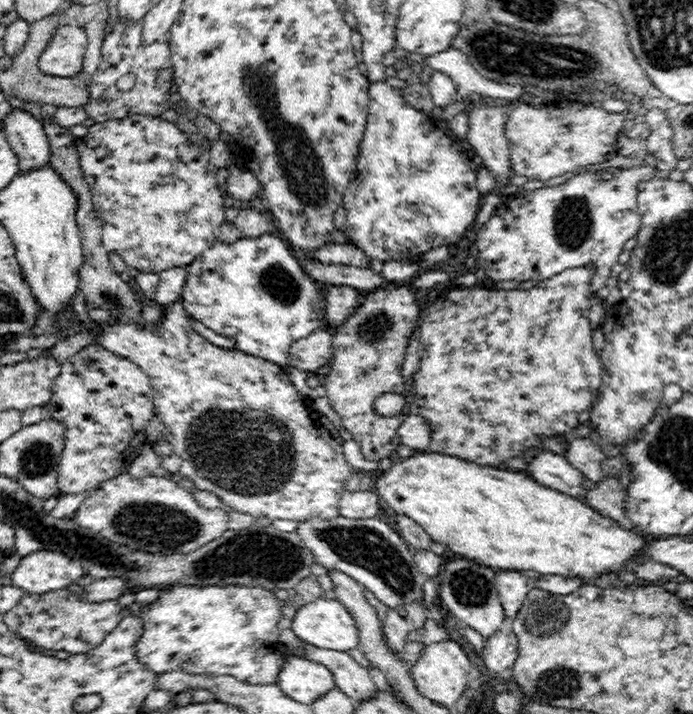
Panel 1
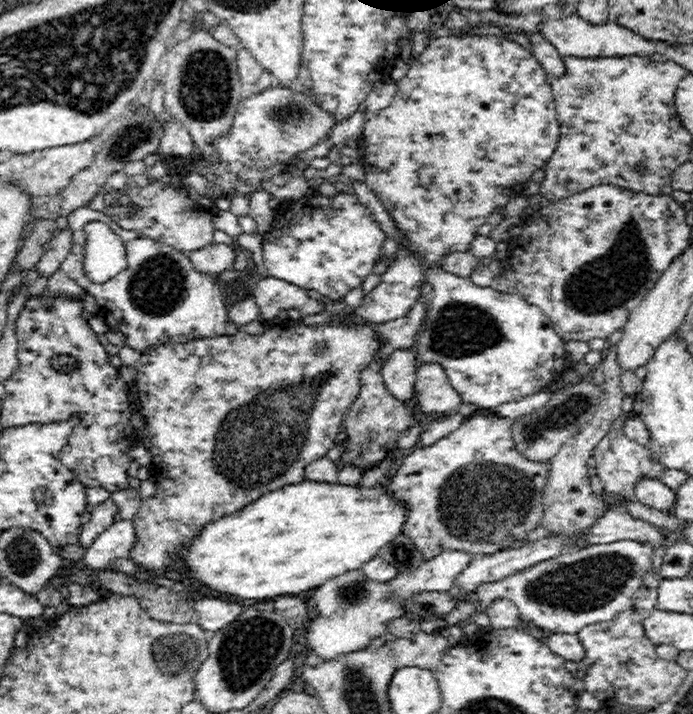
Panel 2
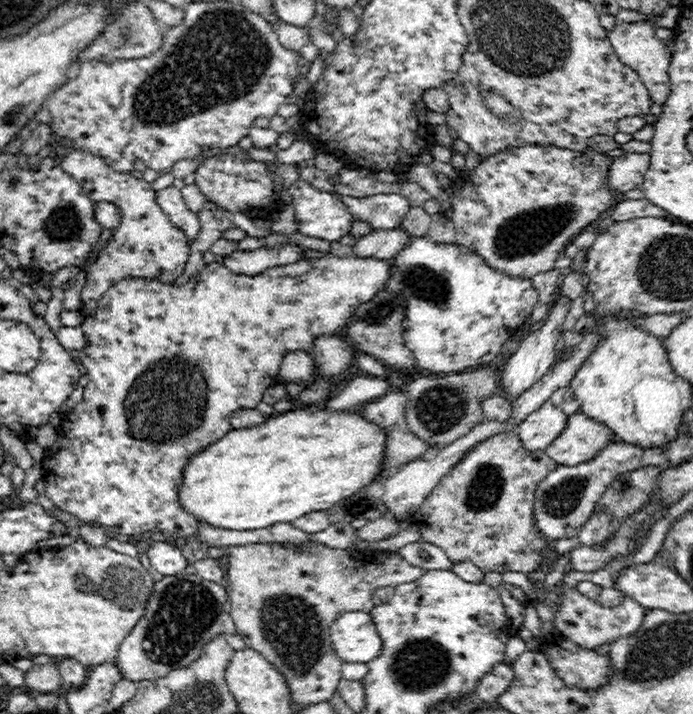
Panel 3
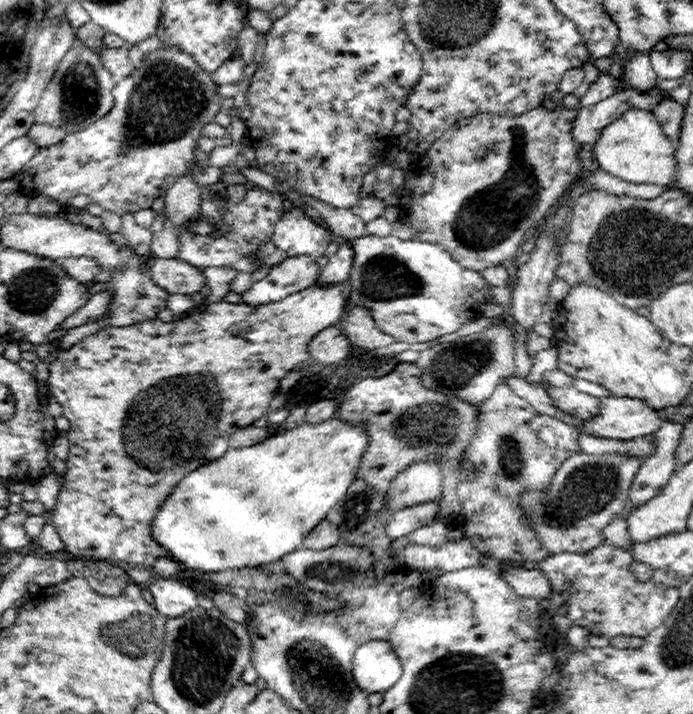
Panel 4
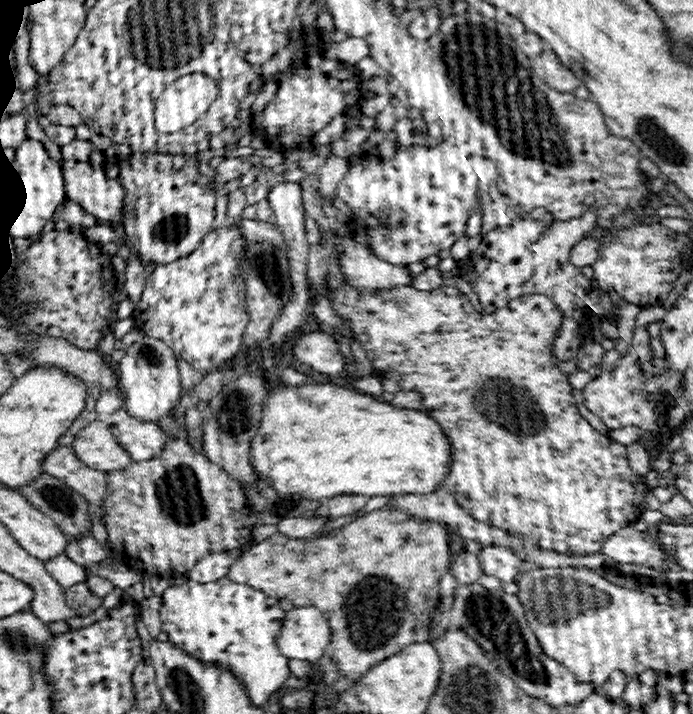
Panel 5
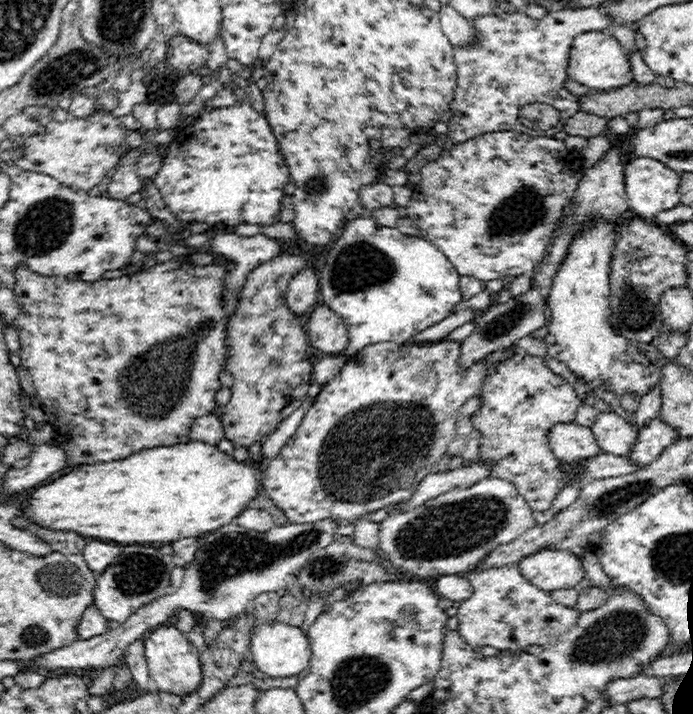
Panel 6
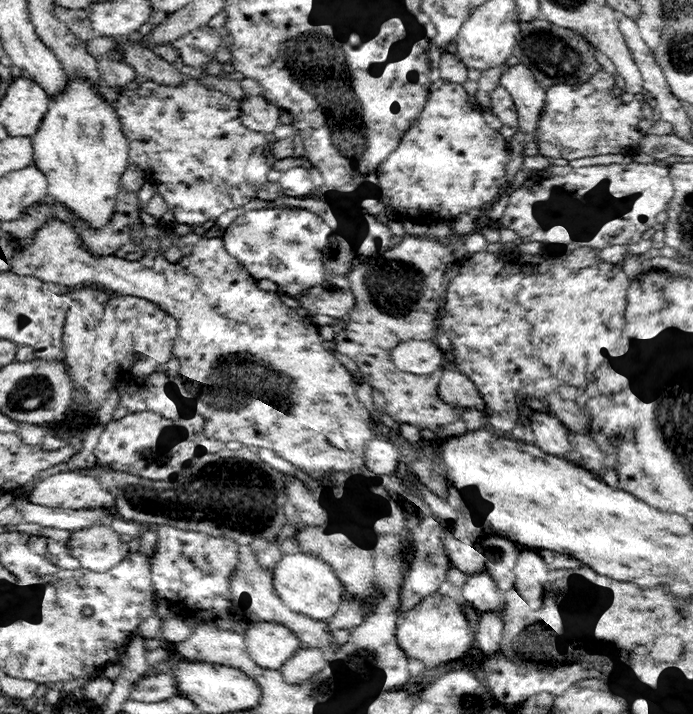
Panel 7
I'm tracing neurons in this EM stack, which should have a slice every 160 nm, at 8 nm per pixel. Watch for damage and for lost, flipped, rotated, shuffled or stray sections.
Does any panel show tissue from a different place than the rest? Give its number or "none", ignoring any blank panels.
none

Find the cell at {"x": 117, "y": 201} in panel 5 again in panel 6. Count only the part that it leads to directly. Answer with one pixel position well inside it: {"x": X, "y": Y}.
{"x": 686, "y": 146}

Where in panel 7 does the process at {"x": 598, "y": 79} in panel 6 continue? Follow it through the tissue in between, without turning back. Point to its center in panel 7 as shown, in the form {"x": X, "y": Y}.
{"x": 116, "y": 17}

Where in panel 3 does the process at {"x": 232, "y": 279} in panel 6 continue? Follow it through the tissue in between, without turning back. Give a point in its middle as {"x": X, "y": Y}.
{"x": 170, "y": 198}

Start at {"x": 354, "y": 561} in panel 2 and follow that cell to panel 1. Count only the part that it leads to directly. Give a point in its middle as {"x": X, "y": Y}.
{"x": 495, "y": 517}

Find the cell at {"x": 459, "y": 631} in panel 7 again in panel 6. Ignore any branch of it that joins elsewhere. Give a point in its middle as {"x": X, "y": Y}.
{"x": 173, "y": 663}

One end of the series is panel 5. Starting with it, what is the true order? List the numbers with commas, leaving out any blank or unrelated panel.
5, 3, 4, 2, 6, 1, 7

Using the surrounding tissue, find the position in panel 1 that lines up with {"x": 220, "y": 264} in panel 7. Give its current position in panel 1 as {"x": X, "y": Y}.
{"x": 193, "y": 319}

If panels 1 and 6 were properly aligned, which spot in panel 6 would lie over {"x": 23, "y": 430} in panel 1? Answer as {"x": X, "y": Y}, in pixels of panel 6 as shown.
{"x": 602, "y": 438}

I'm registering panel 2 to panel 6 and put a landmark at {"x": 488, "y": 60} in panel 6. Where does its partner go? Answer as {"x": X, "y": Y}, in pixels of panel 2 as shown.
{"x": 595, "y": 109}

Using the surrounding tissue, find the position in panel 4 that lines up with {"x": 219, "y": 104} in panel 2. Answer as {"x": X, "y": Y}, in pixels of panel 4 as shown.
{"x": 96, "y": 103}

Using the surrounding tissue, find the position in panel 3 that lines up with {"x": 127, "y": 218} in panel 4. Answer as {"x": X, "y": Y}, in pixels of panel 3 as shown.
{"x": 163, "y": 162}

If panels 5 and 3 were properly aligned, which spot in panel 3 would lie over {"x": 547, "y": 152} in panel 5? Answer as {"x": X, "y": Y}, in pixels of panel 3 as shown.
{"x": 143, "y": 123}

